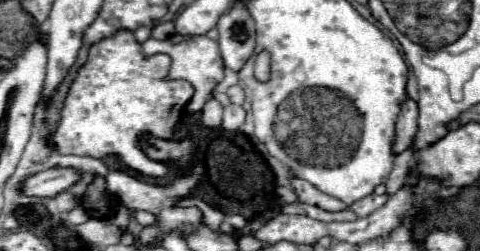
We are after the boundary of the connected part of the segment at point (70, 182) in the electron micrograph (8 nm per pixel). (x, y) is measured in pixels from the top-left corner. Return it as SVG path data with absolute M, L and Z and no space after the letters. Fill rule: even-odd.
M56 167L42 171L38 175L28 177L20 189L24 187L26 195L36 195L36 197L56 197L62 191L68 191L82 179L82 173L74 167Z

